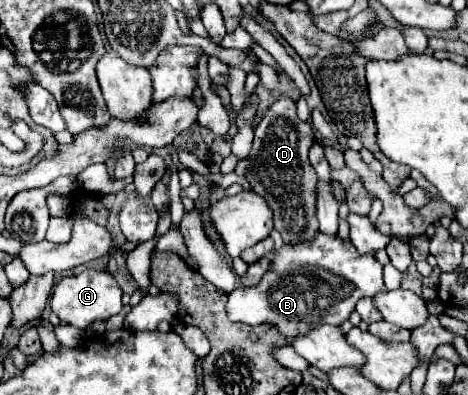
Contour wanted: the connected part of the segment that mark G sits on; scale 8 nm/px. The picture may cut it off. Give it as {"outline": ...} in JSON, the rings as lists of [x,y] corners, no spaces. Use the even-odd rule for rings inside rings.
{"outline":[[[86,269],[80,275],[62,277],[54,285],[54,293],[50,295],[50,309],[60,317],[60,321],[84,329],[96,319],[108,319],[122,311],[122,289],[108,271]]]}

